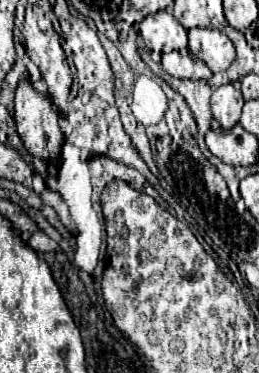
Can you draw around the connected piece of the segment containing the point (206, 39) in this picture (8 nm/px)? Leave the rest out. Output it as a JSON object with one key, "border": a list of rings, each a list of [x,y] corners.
{"border":[[[192,28],[188,32],[188,40],[190,40],[192,54],[196,54],[196,58],[206,62],[206,66],[212,72],[226,70],[234,62],[234,58],[236,58],[234,44],[220,30]]]}

